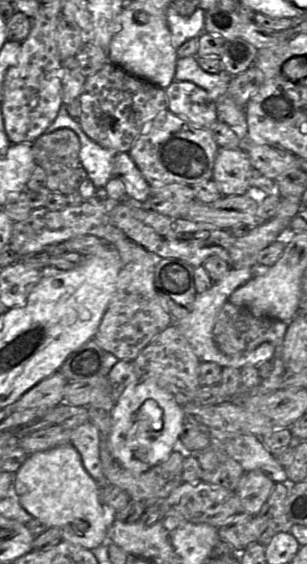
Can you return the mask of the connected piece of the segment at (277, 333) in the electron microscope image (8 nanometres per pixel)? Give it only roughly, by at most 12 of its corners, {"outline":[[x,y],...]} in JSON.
{"outline":[[230,268],[174,321],[201,362],[272,361],[288,322],[229,297],[255,268]]}

